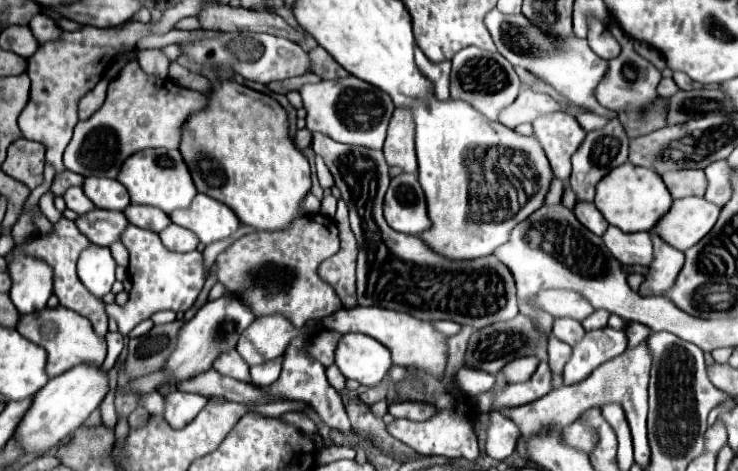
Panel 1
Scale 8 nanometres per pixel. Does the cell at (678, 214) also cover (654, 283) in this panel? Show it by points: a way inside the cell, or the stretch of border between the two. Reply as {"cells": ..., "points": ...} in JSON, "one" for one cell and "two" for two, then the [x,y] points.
{"cells":"two","points":[[651,233],[657,234],[663,241],[665,241],[665,243],[671,244],[671,247],[674,247],[675,249],[684,252]]}

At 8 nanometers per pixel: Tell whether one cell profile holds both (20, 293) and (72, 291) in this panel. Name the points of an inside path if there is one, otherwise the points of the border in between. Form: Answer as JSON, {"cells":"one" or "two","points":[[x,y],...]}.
{"cells":"two","points":[[15,253],[32,255],[34,258],[42,259],[44,262],[47,262],[52,267],[52,270],[54,271],[54,294]]}

